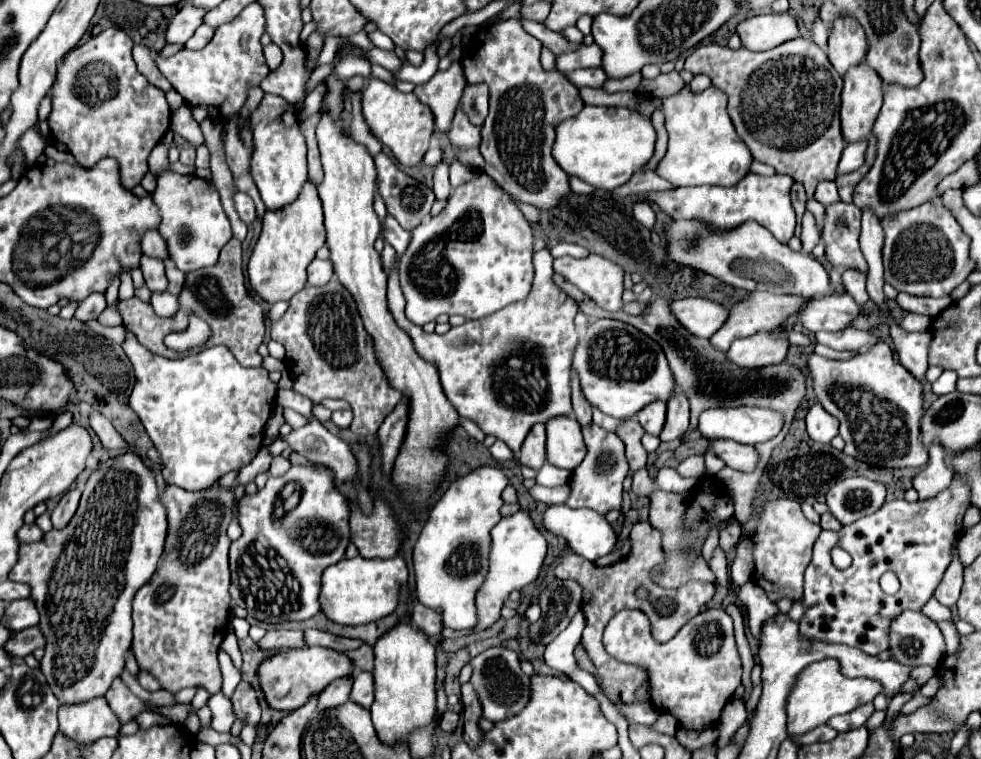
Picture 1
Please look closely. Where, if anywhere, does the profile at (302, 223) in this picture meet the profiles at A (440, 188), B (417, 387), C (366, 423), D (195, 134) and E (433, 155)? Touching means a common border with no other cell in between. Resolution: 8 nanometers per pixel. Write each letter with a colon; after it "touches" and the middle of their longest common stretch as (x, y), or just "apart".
A: apart
B: touches (323, 214)
C: touches (297, 292)
D: apart
E: apart

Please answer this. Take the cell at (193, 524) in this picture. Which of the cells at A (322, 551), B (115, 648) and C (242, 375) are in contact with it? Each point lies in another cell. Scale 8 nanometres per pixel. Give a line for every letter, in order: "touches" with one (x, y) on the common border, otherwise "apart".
A: touches (230, 573)
B: touches (153, 573)
C: touches (191, 490)

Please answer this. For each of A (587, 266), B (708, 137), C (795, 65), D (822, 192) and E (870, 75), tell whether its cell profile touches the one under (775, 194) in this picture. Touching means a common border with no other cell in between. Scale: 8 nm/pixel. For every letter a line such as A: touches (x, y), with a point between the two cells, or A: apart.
A: apart
B: touches (714, 184)
C: touches (787, 174)
D: apart
E: apart

